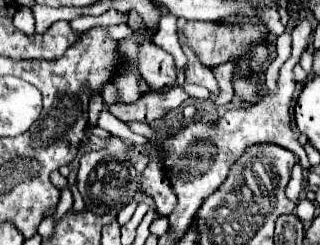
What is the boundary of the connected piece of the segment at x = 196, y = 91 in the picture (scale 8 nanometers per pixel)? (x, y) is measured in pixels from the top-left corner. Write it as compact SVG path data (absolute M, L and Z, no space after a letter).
M184 83L183 88L189 96L198 98L198 99L208 99L209 98L209 91L198 84L192 84L192 83Z

